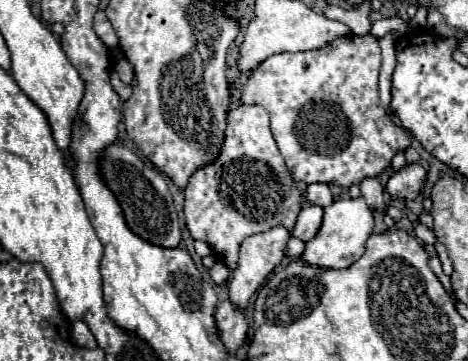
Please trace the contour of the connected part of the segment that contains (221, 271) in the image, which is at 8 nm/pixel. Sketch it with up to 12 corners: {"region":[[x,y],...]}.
{"region":[[216,261],[208,273],[212,281],[226,283],[230,277],[228,269],[222,261]]}

